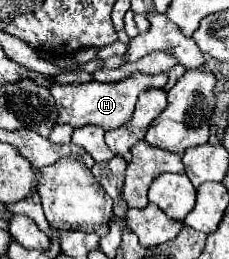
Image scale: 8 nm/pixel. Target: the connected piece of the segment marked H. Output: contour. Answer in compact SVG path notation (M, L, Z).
M138 73L138 75L118 81L118 83L90 81L84 85L54 85L50 89L50 93L58 107L58 125L70 125L74 129L82 127L82 125L96 125L96 127L110 131L110 129L118 129L122 123L126 123L132 117L136 99L142 93L142 89L164 87L166 81L168 81L166 73L160 73L160 75L140 75Z

